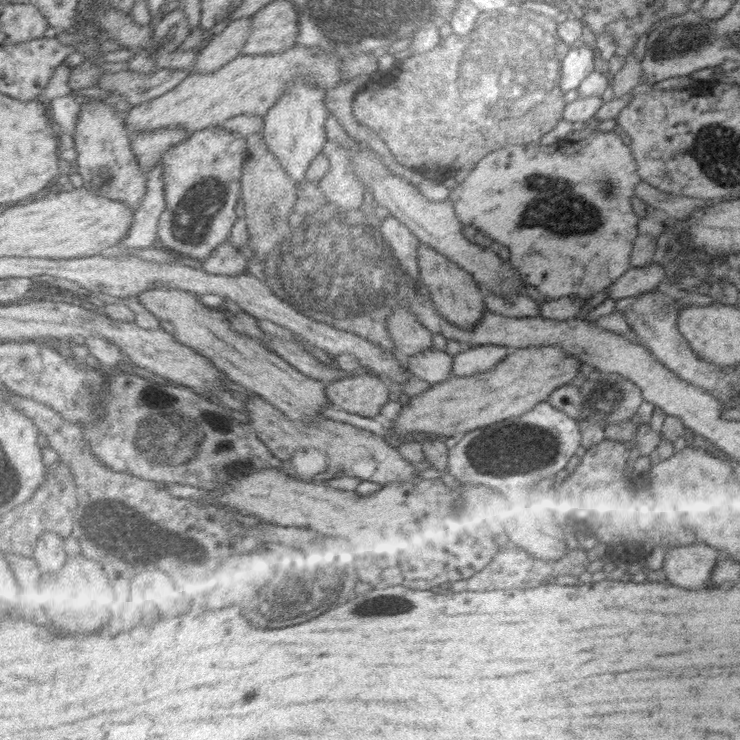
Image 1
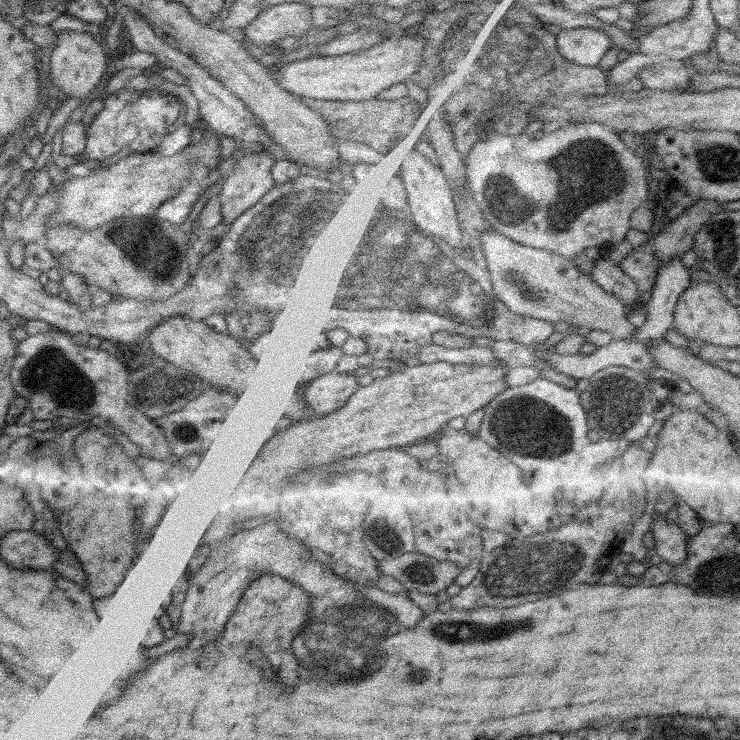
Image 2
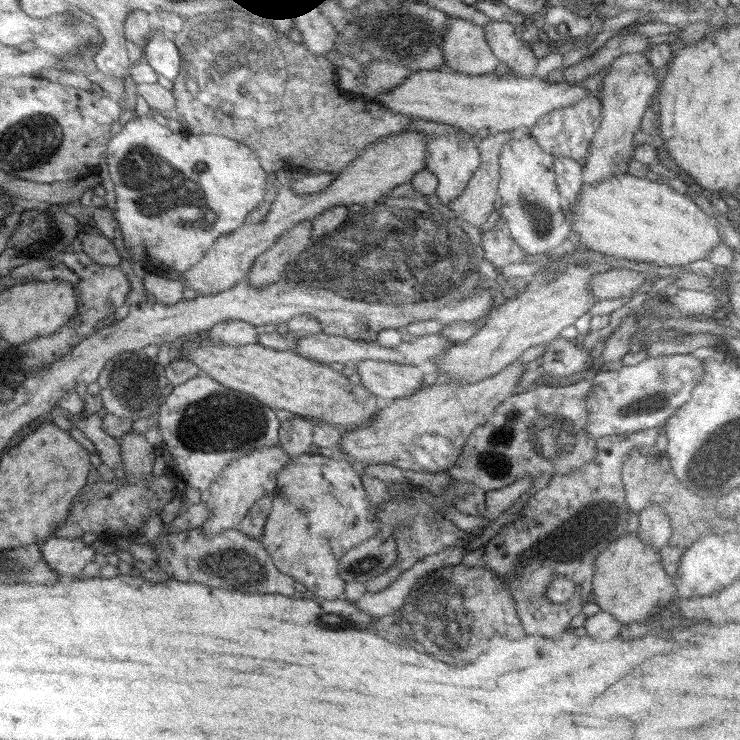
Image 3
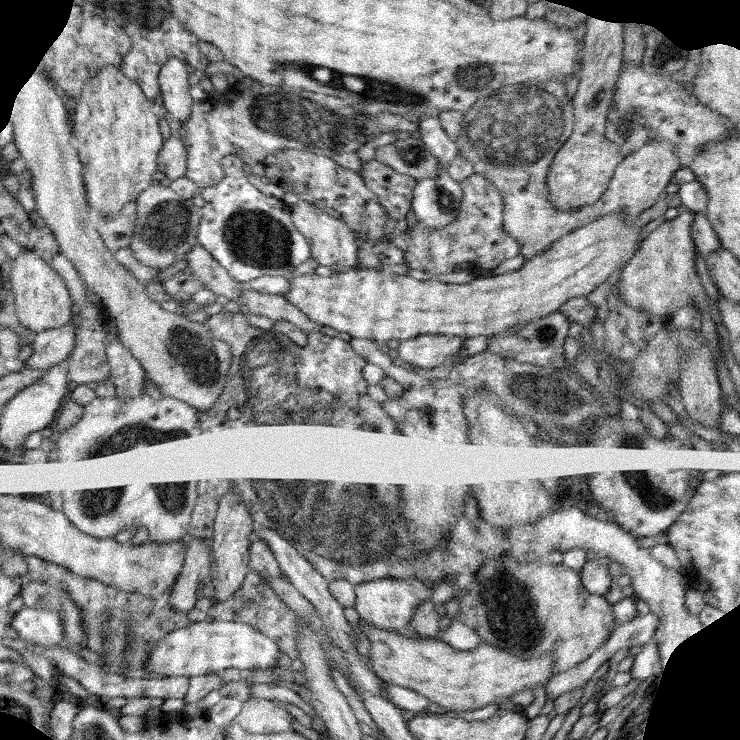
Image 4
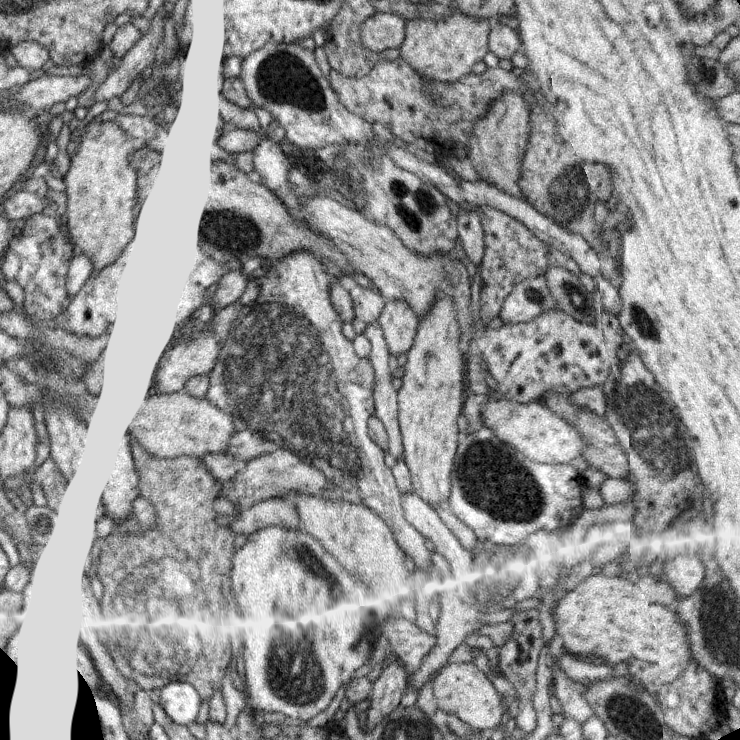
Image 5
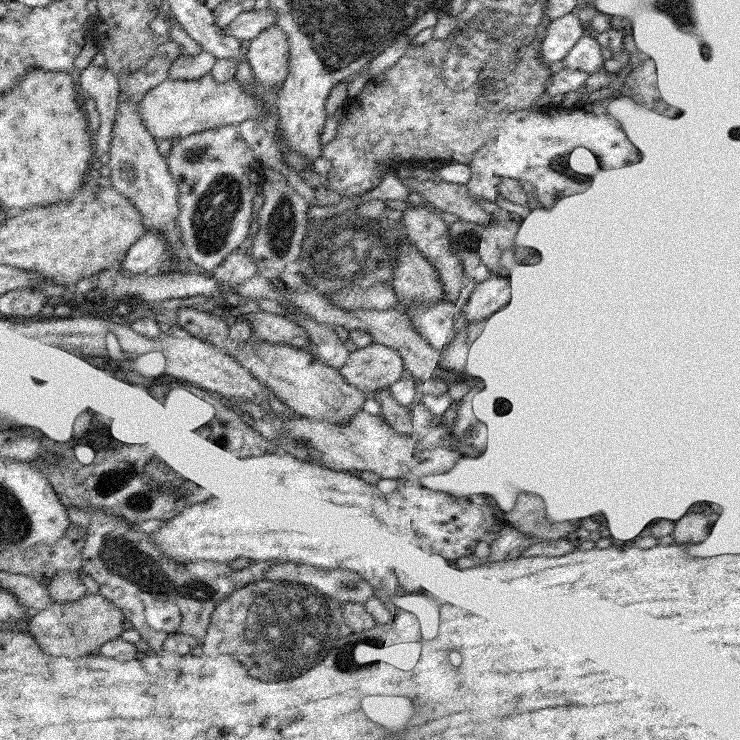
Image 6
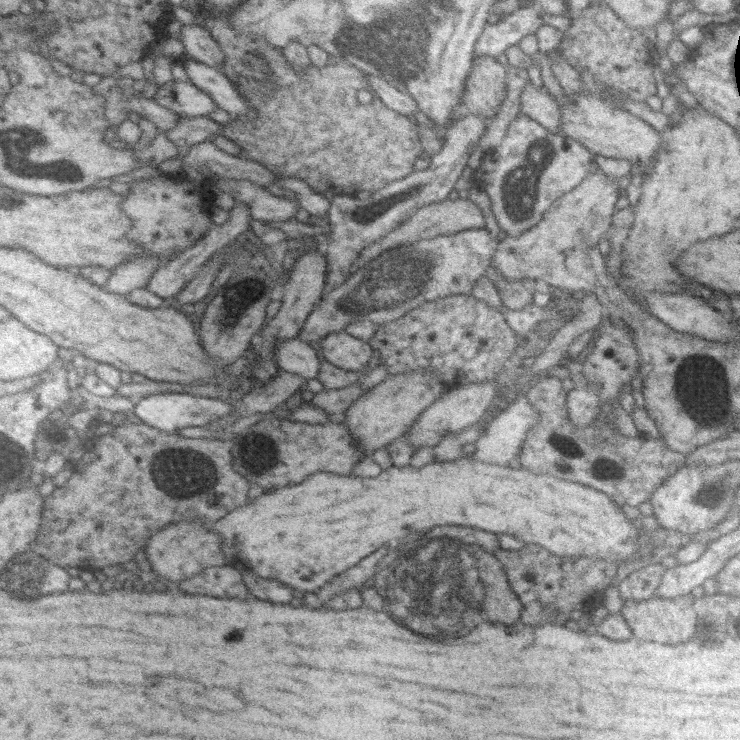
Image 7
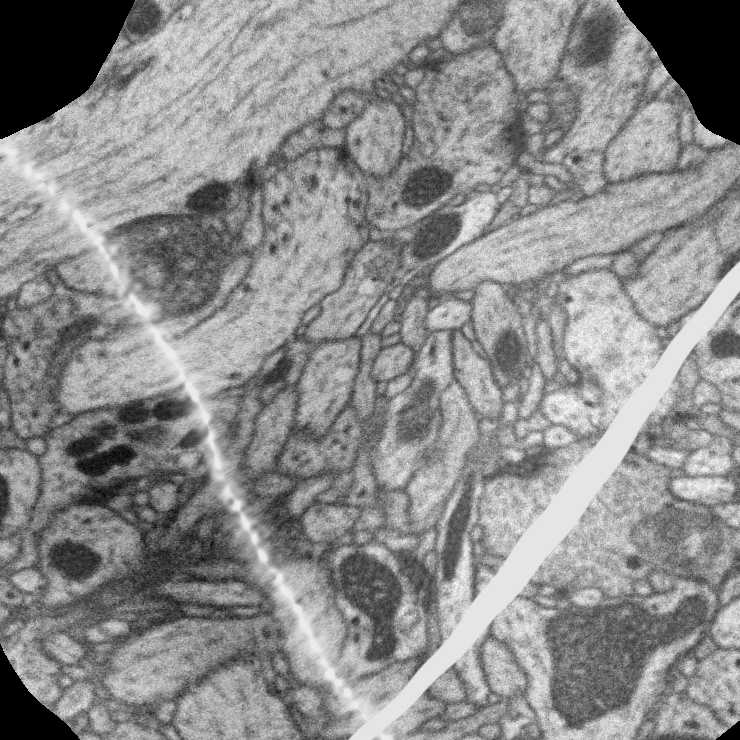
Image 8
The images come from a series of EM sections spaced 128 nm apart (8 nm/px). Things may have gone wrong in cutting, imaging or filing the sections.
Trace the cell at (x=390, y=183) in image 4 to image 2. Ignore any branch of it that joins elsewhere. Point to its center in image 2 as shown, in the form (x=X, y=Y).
(x=443, y=533)

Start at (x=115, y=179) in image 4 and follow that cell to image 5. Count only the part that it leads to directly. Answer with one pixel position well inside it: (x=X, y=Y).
(x=602, y=616)

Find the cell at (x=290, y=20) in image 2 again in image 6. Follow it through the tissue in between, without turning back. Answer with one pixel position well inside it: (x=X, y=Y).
(x=269, y=53)

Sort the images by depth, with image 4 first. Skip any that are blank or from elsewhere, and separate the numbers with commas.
4, 2, 5, 3, 1, 6, 8, 7

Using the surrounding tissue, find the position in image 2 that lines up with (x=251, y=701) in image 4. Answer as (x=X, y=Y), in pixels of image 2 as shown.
(x=308, y=27)

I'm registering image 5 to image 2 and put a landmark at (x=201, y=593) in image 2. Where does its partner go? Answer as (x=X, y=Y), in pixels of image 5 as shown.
(x=497, y=106)

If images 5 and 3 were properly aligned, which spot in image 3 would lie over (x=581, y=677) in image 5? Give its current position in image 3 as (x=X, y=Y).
(x=5, y=417)

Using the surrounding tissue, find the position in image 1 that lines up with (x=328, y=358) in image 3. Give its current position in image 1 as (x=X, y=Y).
(x=403, y=383)

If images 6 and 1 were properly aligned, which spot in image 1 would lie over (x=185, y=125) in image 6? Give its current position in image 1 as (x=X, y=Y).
(x=165, y=134)

